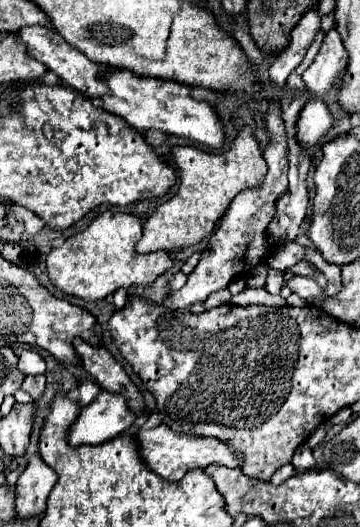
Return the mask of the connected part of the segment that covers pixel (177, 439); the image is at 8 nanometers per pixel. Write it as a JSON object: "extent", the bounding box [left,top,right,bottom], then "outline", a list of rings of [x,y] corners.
{"extent":[135,424,241,482],"outline":[[[161,424],[157,428],[151,428],[151,430],[141,428],[141,430],[135,432],[135,436],[137,436],[141,460],[147,464],[147,468],[153,470],[155,474],[159,474],[165,480],[171,480],[171,482],[181,480],[189,470],[207,468],[211,464],[223,464],[223,466],[229,466],[229,468],[235,468],[235,466],[239,468],[241,466],[241,460],[233,452],[229,452],[229,448],[225,444],[221,444],[221,440],[215,440],[215,438],[181,434],[181,432],[171,430],[165,424]]]}

